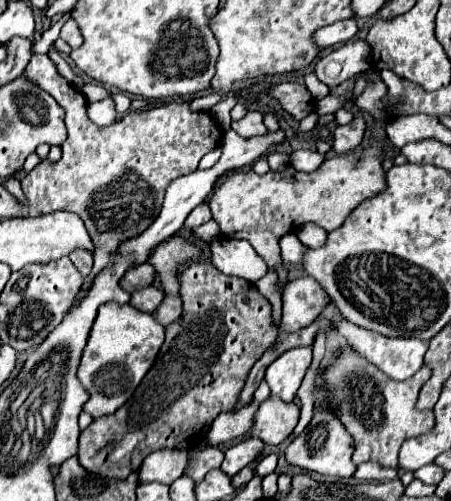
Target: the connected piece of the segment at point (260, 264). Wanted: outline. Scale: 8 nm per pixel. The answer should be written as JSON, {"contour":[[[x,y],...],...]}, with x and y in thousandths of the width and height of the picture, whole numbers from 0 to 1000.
{"contour":[[[481,477],[468,485],[472,529],[499,549],[539,553],[557,565],[592,545],[592,525],[543,477]]]}

